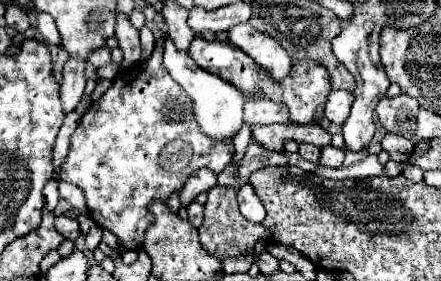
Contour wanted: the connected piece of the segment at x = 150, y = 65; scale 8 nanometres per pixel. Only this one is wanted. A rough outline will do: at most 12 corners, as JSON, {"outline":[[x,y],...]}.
{"outline":[[151,57],[85,111],[59,173],[99,227],[141,249],[149,201],[231,143],[197,127]]}

